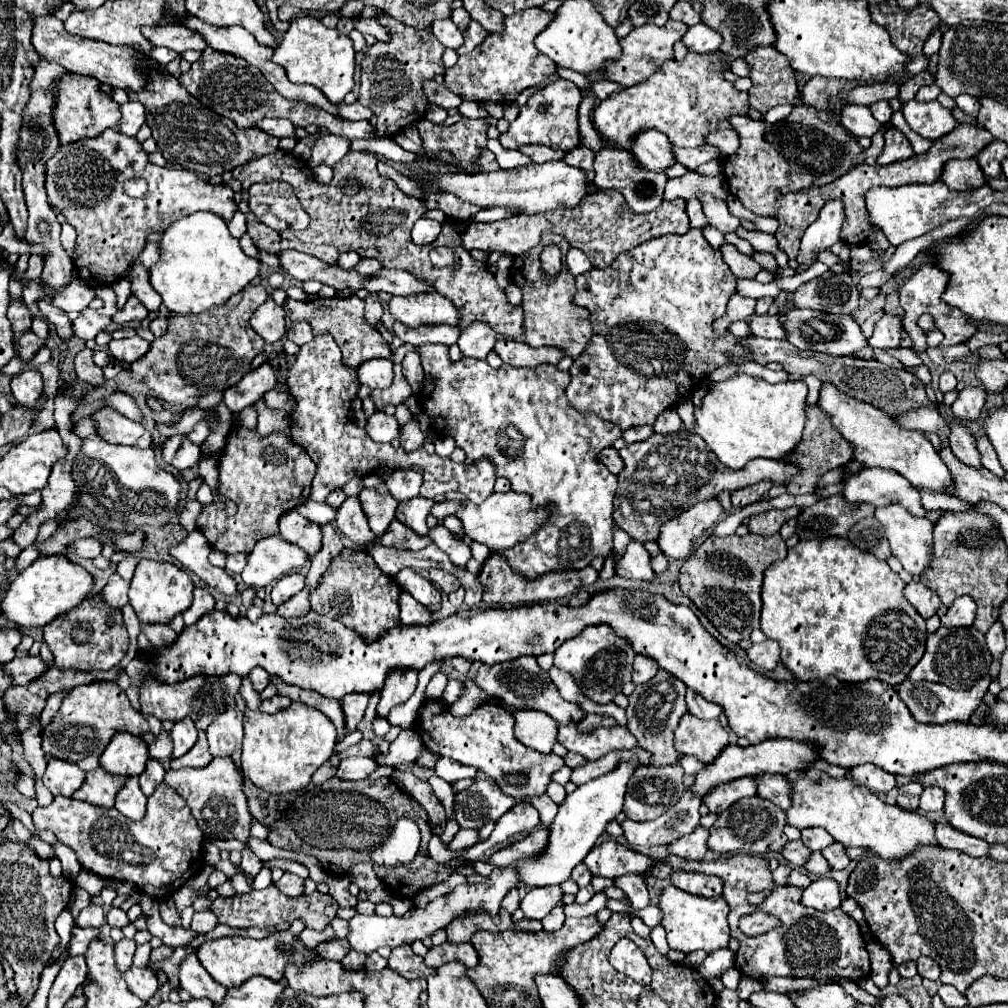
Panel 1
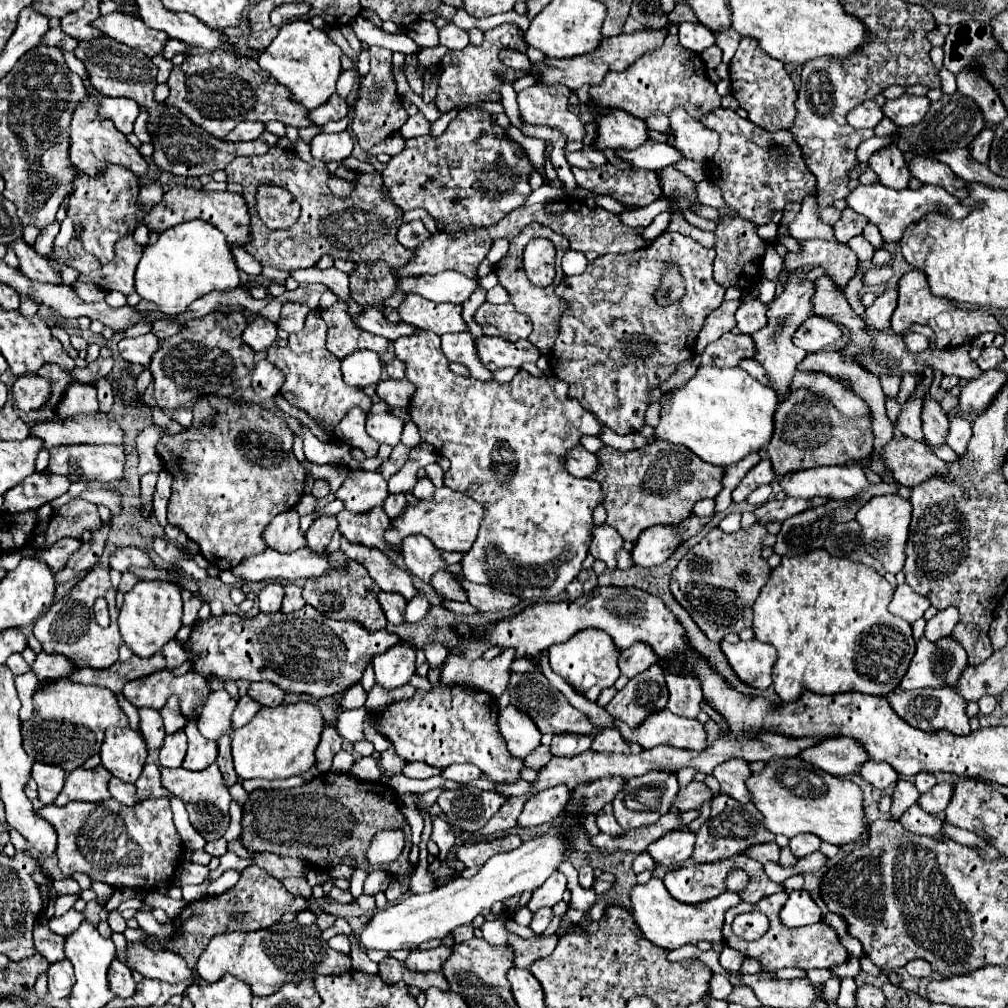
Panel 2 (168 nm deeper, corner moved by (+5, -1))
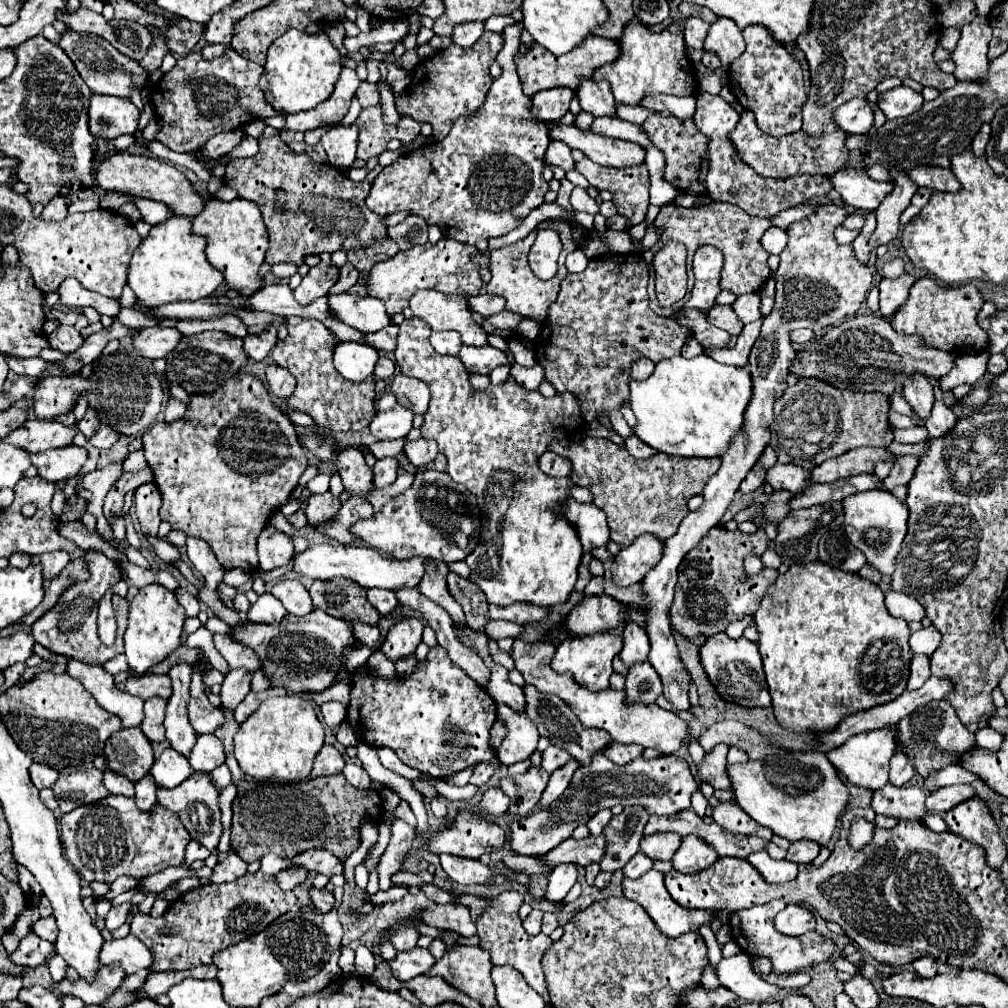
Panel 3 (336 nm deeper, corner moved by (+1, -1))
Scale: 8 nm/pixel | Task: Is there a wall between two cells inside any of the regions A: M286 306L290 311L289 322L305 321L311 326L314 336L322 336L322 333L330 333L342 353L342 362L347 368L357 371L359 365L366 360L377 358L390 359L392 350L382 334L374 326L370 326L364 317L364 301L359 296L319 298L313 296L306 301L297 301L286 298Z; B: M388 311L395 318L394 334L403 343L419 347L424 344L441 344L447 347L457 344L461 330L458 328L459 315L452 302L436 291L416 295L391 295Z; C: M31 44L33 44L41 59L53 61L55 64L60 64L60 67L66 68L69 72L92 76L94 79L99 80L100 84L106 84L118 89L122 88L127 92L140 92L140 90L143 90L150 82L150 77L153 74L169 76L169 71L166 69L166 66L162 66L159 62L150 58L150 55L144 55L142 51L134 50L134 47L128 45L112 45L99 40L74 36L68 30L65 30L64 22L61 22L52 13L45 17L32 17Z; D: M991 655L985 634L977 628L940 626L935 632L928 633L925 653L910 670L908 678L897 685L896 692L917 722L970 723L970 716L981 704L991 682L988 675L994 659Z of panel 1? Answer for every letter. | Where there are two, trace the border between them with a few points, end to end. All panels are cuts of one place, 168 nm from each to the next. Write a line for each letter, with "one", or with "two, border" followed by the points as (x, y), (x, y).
A: one
B: two, border (395, 321), (401, 321), (411, 327), (421, 324), (442, 323), (455, 325)
C: one
D: two, border (988, 675), (966, 689), (953, 689), (943, 683), (914, 680), (908, 676)

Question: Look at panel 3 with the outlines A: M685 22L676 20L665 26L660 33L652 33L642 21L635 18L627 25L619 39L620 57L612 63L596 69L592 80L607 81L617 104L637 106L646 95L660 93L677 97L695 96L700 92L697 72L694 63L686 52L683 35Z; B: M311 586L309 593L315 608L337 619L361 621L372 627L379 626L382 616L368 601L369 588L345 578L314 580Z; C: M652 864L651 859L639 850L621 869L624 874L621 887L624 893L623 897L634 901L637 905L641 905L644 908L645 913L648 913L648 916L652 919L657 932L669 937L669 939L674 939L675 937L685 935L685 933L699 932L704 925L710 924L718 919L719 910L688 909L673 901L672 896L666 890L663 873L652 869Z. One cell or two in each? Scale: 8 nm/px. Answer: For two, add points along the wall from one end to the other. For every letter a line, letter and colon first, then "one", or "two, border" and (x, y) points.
A: one
B: one
C: two, border (651, 869), (635, 878), (624, 877)

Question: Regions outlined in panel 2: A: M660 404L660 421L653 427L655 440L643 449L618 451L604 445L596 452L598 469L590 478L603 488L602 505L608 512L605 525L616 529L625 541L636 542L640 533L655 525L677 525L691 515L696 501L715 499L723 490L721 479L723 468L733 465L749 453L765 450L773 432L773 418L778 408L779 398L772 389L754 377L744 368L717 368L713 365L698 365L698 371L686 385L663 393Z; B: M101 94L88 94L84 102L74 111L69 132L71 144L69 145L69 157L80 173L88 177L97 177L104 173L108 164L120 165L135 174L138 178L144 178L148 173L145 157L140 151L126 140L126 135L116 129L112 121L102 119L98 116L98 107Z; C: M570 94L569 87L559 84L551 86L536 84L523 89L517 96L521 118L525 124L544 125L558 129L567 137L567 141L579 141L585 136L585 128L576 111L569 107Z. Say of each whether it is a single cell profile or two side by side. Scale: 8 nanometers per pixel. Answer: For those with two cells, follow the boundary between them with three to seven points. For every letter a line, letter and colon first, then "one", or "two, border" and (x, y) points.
A: two, border (655, 439), (659, 438), (673, 444), (682, 444), (702, 460), (722, 468)
B: one
C: one

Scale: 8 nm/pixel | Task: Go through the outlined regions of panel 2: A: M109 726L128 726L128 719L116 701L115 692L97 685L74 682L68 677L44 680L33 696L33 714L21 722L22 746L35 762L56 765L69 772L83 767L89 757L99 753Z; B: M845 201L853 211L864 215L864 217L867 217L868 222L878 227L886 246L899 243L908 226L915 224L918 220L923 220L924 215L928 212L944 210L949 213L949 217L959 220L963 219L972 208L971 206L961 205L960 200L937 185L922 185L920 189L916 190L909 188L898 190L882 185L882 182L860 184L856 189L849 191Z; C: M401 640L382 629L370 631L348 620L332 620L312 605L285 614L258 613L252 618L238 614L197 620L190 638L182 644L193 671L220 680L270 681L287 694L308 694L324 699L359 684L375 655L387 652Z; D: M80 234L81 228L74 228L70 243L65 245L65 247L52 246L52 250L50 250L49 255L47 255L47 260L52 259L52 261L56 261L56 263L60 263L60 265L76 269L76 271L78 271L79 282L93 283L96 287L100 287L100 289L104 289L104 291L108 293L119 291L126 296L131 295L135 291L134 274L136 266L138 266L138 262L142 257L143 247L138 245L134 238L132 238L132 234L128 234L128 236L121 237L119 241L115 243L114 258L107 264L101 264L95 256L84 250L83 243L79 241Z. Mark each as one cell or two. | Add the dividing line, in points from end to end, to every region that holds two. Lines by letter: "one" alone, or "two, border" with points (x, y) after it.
A: one
B: one
C: one
D: one

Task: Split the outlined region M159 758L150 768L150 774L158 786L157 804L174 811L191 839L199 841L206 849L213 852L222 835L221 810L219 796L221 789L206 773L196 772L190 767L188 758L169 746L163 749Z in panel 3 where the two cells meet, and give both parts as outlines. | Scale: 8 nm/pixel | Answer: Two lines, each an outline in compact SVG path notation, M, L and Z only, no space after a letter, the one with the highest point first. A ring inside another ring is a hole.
M172 746L163 749L160 753L149 772L154 777L158 788L176 787L180 785L181 781L185 781L196 773L190 767L188 758L182 753L178 753Z
M196 772L185 781L181 781L180 785L176 787L158 788L156 796L157 804L177 813L191 839L199 841L206 849L213 852L220 841L223 830L219 804L220 793L221 789L206 773Z

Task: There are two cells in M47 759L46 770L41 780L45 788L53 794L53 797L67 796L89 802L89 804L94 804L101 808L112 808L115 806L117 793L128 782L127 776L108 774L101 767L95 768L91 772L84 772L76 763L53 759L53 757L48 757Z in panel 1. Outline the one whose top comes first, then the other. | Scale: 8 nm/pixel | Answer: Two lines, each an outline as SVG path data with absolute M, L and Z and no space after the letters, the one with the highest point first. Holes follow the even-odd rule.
M48 757L45 773L41 778L45 788L54 796L73 797L85 782L86 772L76 763Z
M97 767L91 772L86 772L85 782L73 793L72 798L101 808L112 808L115 806L117 793L126 782L128 782L127 776L111 775L103 768Z

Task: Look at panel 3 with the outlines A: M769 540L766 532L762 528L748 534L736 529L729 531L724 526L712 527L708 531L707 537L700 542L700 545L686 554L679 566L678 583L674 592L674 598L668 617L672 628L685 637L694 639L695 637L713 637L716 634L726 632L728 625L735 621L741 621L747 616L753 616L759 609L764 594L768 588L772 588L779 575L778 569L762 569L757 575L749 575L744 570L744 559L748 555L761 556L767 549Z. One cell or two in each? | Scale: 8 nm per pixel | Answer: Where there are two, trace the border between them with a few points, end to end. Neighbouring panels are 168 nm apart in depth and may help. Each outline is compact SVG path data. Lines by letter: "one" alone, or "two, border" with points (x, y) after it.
A: one

